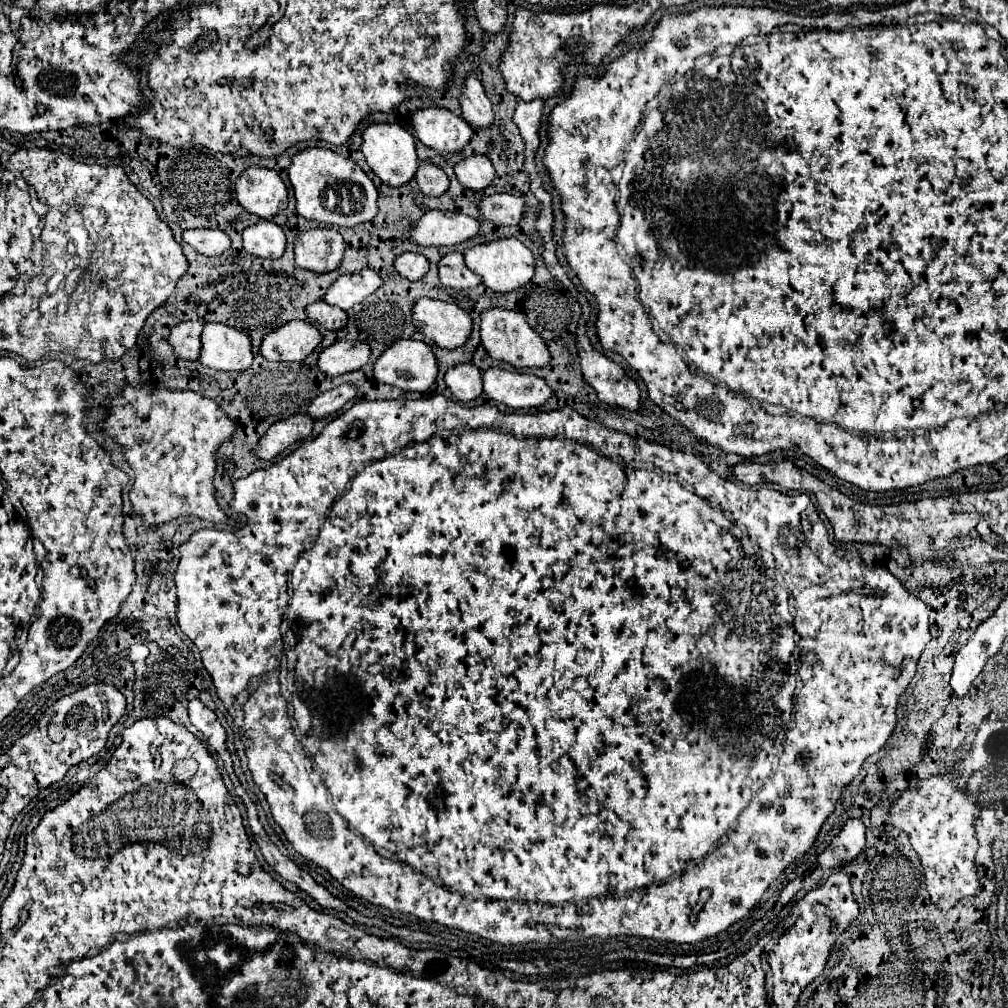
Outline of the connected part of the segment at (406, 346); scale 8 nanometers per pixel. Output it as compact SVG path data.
M403 338L393 342L377 358L373 364L373 378L401 390L425 392L437 378L437 360L429 344Z

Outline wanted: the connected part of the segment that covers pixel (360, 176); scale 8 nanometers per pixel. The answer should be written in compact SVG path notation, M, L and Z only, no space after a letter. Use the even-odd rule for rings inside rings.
M305 148L297 152L289 166L289 180L297 198L297 212L315 222L335 226L357 226L377 214L377 188L373 180L355 164L329 148Z

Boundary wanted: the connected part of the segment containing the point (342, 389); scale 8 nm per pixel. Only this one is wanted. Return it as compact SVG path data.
M343 384L339 388L333 388L333 390L327 390L323 394L319 394L311 404L309 404L309 410L307 414L313 418L313 420L319 420L319 418L325 418L333 412L339 412L349 400L353 400L357 394L357 390L349 384Z

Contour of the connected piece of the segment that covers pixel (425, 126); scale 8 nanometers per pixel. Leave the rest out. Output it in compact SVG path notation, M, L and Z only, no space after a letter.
M439 106L415 110L413 130L425 146L437 152L459 152L473 134L465 120Z

